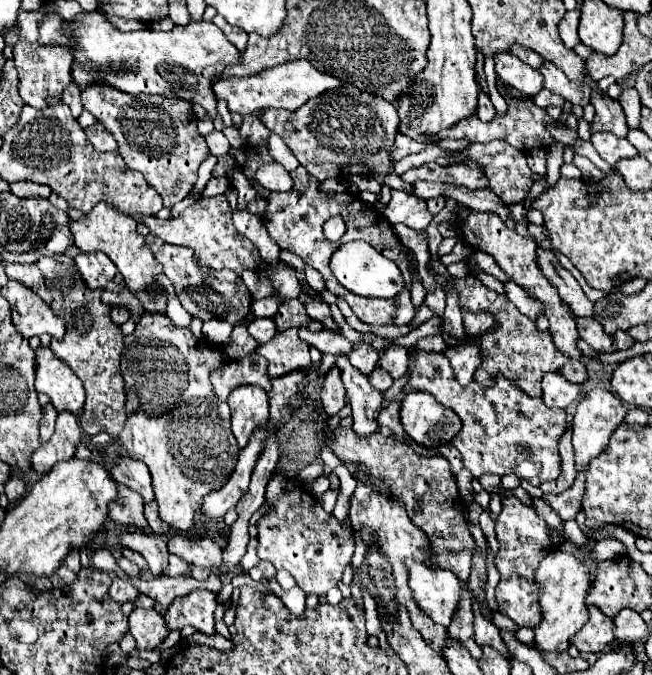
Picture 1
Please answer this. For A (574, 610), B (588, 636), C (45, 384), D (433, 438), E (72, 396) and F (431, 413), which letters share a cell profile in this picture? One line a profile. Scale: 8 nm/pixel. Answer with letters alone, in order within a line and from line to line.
A
B
C E
D F

